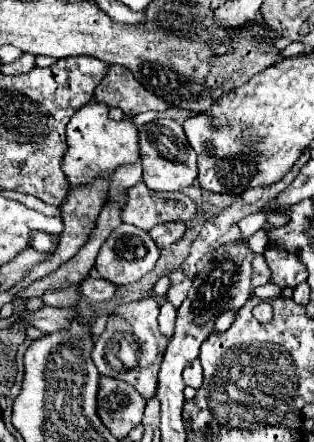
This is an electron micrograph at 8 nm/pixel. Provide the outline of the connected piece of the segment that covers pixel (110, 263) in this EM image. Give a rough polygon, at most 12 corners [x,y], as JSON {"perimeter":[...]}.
{"perimeter":[[120,224],[96,272],[124,286],[148,274],[160,250],[148,232]]}

